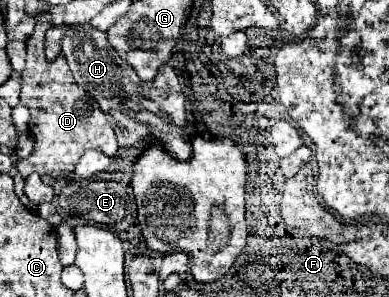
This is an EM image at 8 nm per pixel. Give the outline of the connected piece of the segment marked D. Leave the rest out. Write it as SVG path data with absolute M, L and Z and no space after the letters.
M37 20L35 32L27 40L27 64L21 72L21 104L25 104L31 112L29 132L35 140L31 156L17 162L17 170L23 178L31 172L41 176L67 176L75 170L75 164L85 150L99 150L107 156L115 156L119 150L111 124L99 104L87 98L87 94L75 84L67 60L57 58L49 62L45 58L45 32L51 26L51 22Z

